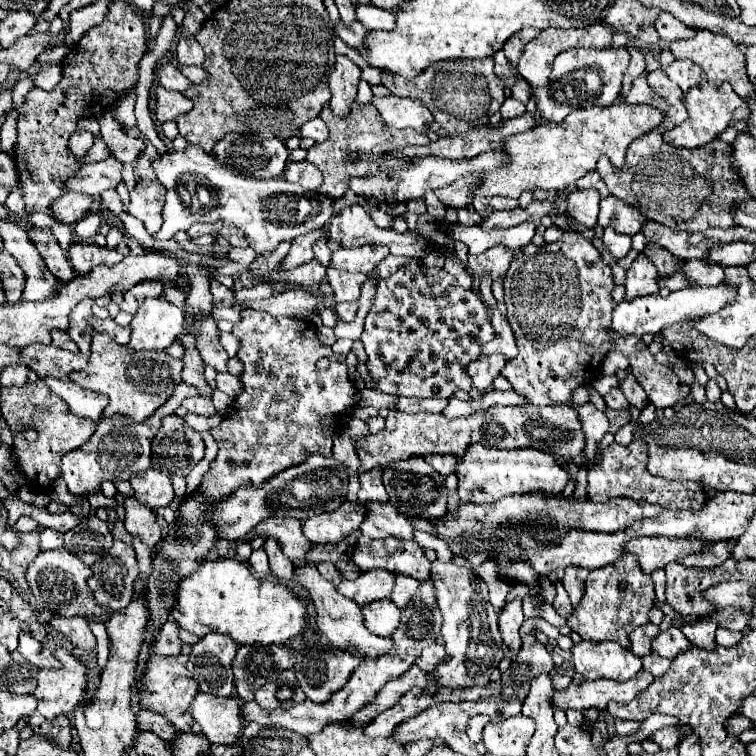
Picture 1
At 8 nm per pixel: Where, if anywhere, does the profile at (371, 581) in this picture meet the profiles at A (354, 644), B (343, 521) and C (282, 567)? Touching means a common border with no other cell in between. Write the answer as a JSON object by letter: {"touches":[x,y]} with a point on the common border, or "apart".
{"A":{"touches":[348,598]},"B":"apart","C":"apart"}

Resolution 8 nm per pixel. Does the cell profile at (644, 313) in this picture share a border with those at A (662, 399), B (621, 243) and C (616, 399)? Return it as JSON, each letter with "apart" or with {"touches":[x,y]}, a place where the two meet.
{"A":{"touches":[628,336]},"B":"apart","C":"apart"}

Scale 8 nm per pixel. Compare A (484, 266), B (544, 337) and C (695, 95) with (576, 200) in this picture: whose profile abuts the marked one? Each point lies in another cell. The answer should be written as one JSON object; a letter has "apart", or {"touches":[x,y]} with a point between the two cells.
{"A":"apart","B":{"touches":[567,207]},"C":"apart"}

